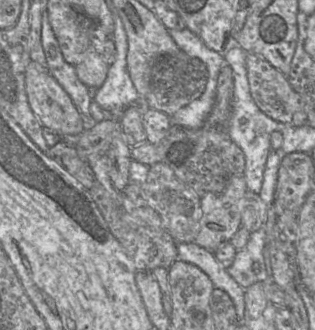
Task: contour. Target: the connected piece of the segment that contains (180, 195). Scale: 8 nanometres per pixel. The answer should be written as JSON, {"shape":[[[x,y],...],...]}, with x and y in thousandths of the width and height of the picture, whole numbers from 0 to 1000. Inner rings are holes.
{"shape":[[[495,494],[473,503],[463,545],[448,558],[448,597],[505,648],[517,697],[533,703],[562,739],[619,730],[641,655],[638,597],[565,545],[530,497]]]}

